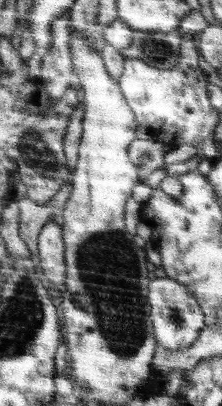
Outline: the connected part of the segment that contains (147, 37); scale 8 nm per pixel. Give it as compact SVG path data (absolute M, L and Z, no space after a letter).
M179 29L171 32L133 30L132 43L119 51L124 60L138 58L155 68L168 69L175 66L179 58L181 40Z

